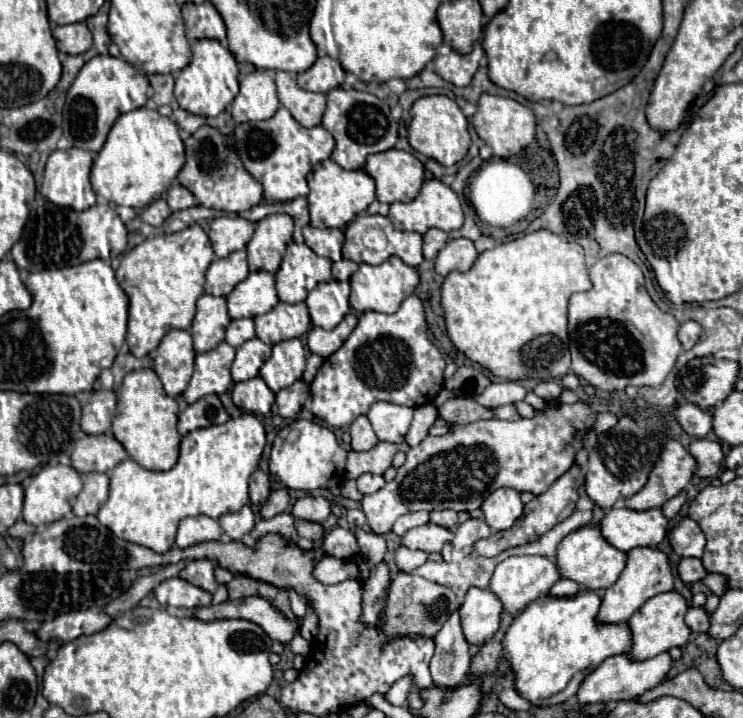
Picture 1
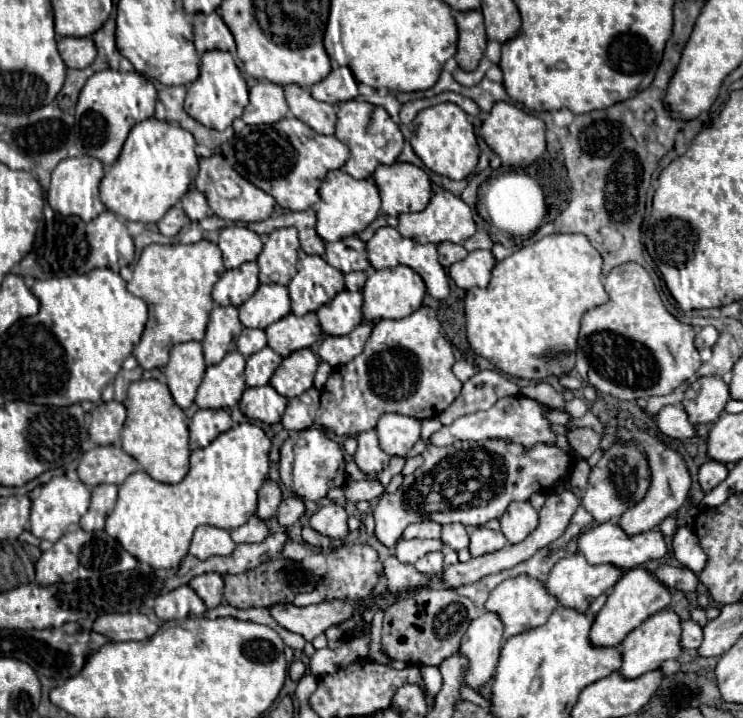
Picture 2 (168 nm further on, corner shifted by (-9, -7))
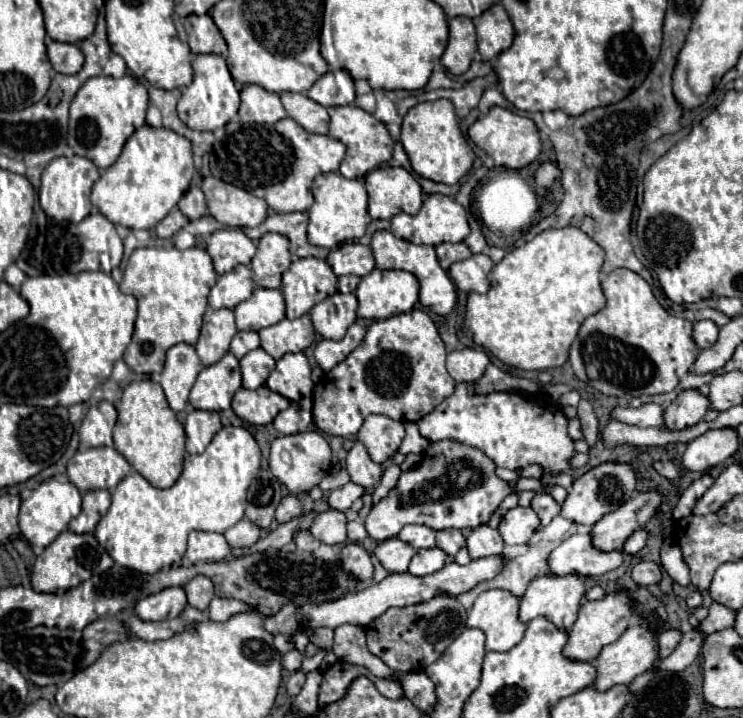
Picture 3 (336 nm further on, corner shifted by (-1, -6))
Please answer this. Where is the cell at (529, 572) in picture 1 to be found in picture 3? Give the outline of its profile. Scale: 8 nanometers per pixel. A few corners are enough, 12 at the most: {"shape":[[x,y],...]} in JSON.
{"shape":[[485,590],[465,626],[485,632],[487,652],[507,652],[527,628],[519,598]]}

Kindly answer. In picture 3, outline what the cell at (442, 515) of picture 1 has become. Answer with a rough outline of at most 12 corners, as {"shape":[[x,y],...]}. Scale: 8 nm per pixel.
{"shape":[[457,528],[437,532],[437,546],[455,556],[465,546]]}

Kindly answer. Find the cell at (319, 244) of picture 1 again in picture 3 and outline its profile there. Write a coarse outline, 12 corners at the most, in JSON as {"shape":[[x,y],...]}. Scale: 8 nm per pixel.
{"shape":[[359,242],[333,248],[327,264],[339,276],[367,276],[371,248]]}

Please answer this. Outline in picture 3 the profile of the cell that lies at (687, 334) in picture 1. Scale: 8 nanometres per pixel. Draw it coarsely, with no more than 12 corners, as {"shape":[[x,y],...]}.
{"shape":[[711,320],[693,324],[693,340],[699,348],[709,348],[719,336]]}

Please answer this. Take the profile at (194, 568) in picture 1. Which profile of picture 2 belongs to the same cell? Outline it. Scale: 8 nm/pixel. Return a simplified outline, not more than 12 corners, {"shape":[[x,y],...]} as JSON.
{"shape":[[205,573],[189,581],[213,609],[223,601],[223,577]]}

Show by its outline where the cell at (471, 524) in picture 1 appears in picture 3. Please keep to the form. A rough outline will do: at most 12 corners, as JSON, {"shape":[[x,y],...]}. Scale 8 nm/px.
{"shape":[[491,526],[471,530],[467,548],[473,560],[499,556],[503,538]]}

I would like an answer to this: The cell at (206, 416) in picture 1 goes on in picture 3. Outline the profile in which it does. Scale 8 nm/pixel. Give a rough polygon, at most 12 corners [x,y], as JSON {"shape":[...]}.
{"shape":[[193,410],[185,422],[187,452],[203,454],[221,430],[217,412]]}

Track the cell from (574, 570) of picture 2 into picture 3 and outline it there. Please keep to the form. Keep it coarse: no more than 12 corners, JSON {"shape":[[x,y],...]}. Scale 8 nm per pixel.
{"shape":[[579,576],[531,580],[519,620],[547,618],[559,630],[577,620],[585,586]]}

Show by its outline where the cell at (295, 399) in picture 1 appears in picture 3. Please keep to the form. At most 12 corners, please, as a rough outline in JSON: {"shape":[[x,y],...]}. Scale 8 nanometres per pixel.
{"shape":[[299,404],[279,412],[273,426],[279,434],[305,432],[313,422],[311,412]]}

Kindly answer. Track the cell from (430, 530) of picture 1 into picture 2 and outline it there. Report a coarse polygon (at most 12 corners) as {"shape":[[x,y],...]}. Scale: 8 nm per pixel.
{"shape":[[399,539],[397,559],[413,565],[431,551],[445,551],[441,539]]}

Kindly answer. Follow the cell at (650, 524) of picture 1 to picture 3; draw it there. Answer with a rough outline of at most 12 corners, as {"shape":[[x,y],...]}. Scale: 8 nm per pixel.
{"shape":[[589,534],[549,554],[551,576],[601,576],[621,566],[617,550],[597,552]]}

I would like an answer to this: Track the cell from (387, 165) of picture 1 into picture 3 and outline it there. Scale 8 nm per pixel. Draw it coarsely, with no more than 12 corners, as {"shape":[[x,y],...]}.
{"shape":[[403,168],[365,178],[369,216],[417,214],[423,190]]}

